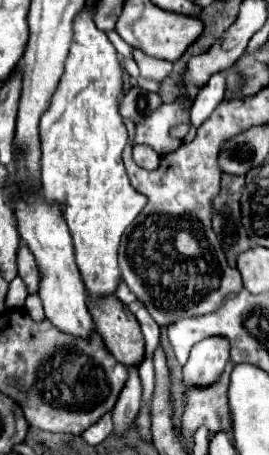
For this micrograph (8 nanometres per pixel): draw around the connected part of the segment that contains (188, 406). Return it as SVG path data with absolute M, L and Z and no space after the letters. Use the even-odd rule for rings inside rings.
M228 362L220 380L212 384L212 388L188 388L184 384L184 414L180 434L184 438L194 438L200 426L206 426L210 432L230 432L230 416L228 416L228 378L232 372L232 362Z

